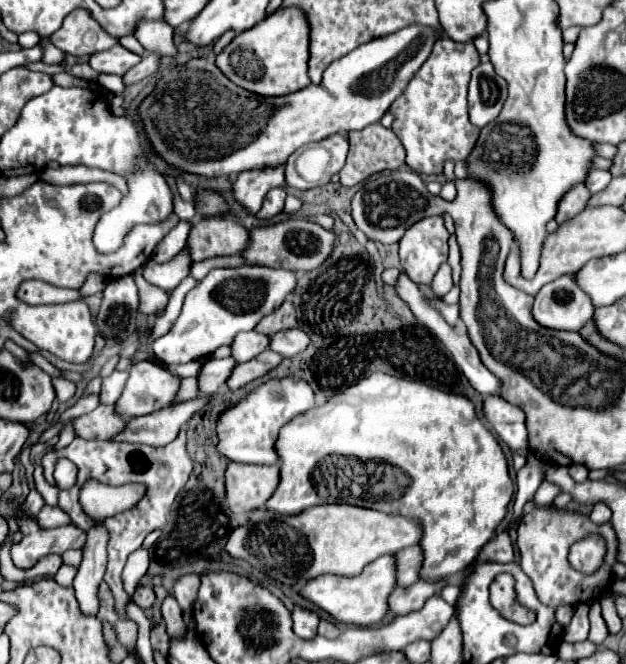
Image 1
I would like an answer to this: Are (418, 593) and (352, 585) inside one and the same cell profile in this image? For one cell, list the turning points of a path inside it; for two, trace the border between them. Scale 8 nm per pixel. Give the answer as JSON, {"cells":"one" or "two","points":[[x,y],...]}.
{"cells":"two","points":[[389,616],[387,600],[388,597],[391,595],[392,589],[395,589],[397,586]]}

